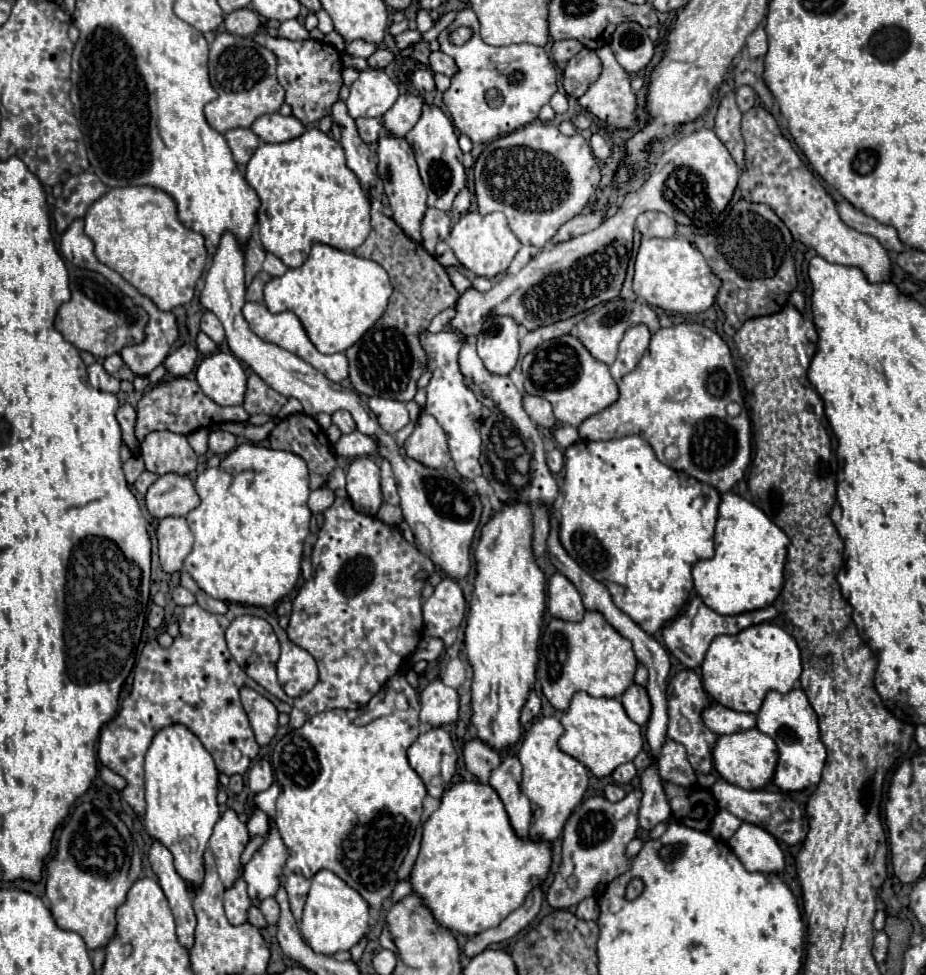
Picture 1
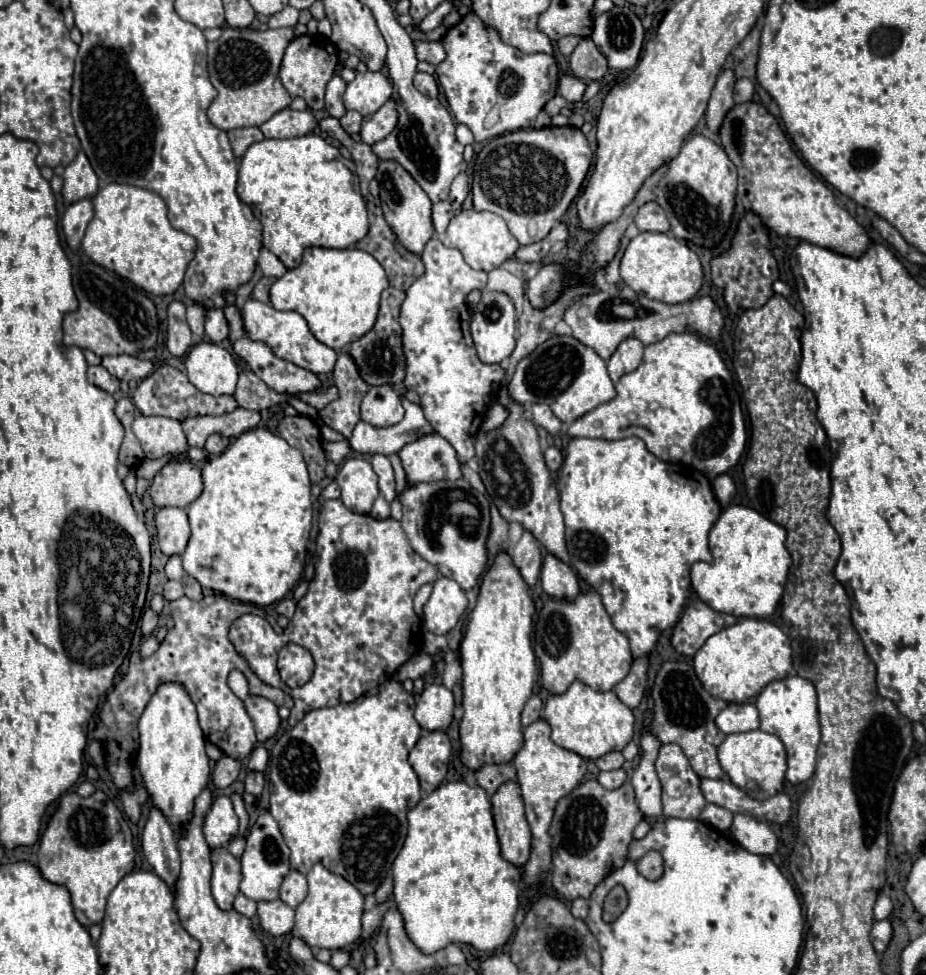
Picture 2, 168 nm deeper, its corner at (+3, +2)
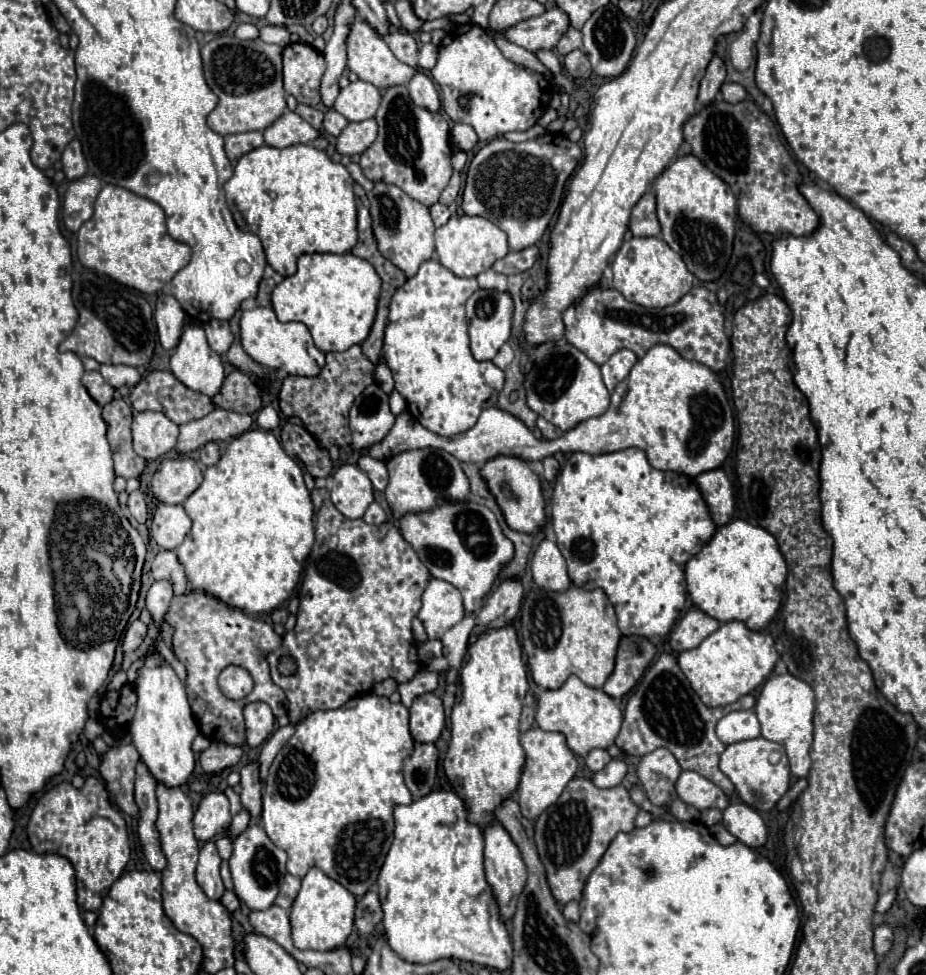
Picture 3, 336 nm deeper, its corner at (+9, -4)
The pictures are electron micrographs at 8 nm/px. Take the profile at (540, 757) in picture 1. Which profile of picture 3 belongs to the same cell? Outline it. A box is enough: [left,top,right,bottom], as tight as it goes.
[517,726,579,822]

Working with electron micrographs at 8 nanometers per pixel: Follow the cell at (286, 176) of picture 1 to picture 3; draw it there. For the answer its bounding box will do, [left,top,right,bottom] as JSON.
[225,144,357,276]

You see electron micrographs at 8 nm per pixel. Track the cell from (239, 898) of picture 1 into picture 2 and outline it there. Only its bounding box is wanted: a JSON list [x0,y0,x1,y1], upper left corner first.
[211,850,241,910]

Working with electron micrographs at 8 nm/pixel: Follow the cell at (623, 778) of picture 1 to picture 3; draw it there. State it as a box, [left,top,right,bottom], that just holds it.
[585,748,611,772]

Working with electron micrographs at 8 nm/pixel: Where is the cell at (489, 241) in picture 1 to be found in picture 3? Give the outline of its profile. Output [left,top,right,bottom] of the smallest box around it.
[435,216,509,278]

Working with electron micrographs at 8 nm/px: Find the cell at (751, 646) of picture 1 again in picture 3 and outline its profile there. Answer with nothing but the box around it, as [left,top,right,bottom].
[677,620,779,706]

